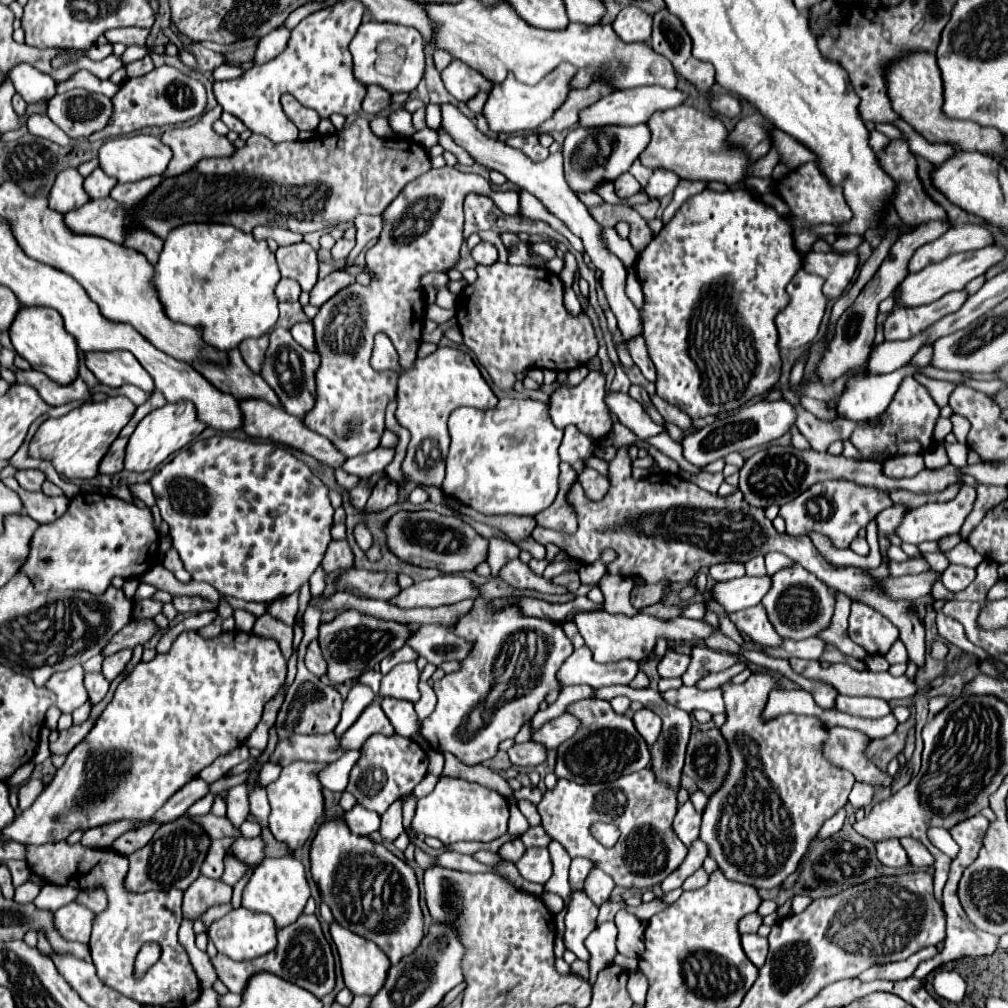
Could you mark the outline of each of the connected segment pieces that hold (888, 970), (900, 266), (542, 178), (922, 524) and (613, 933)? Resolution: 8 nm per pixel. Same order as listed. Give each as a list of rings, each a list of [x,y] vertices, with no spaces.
[[[925,947],[921,949],[919,953],[911,955],[909,959],[905,961],[897,961],[897,963],[887,963],[887,965],[873,965],[871,969],[863,971],[859,975],[861,981],[875,981],[875,979],[889,979],[889,981],[901,981],[901,979],[907,979],[915,973],[915,967],[921,963],[921,961],[927,961],[931,957],[937,955],[937,947]]]
[[[927,223],[927,225],[921,225],[909,233],[903,233],[891,247],[889,255],[885,257],[885,261],[881,263],[879,271],[873,275],[873,279],[863,287],[863,291],[859,293],[859,297],[855,299],[855,303],[849,307],[849,311],[845,311],[839,321],[837,321],[837,331],[835,331],[835,337],[833,341],[829,343],[819,367],[817,367],[817,373],[823,381],[833,381],[837,377],[843,377],[847,375],[849,371],[853,369],[859,369],[863,367],[865,359],[869,357],[871,353],[871,343],[875,339],[875,319],[877,319],[877,313],[879,313],[879,303],[883,299],[887,299],[889,295],[893,295],[893,291],[897,289],[897,285],[905,279],[907,275],[907,263],[911,259],[911,255],[915,253],[917,247],[929,243],[929,241],[935,241],[937,237],[941,237],[951,225],[949,223]]]
[[[449,103],[441,105],[441,129],[445,129],[451,135],[453,141],[457,145],[461,145],[477,163],[485,165],[487,169],[497,169],[509,181],[513,181],[521,189],[533,193],[547,207],[547,211],[551,211],[555,217],[559,217],[571,229],[571,233],[581,237],[581,241],[585,245],[585,253],[589,255],[593,265],[601,271],[601,287],[603,287],[603,291],[607,295],[611,311],[617,317],[617,325],[623,331],[625,341],[631,339],[633,335],[639,335],[641,333],[639,315],[637,315],[637,309],[633,307],[633,303],[629,301],[629,297],[625,293],[627,269],[623,267],[623,261],[617,255],[611,255],[611,251],[607,251],[607,245],[603,243],[603,227],[599,227],[599,223],[595,223],[595,219],[589,213],[589,207],[575,195],[575,191],[571,191],[571,187],[567,187],[567,183],[563,179],[563,157],[561,157],[561,151],[557,151],[555,155],[549,155],[541,163],[533,163],[519,149],[507,147],[507,143],[501,143],[501,141],[485,137],[457,107],[453,107]]]
[[[961,485],[955,499],[947,503],[927,503],[905,513],[897,535],[903,543],[919,545],[923,541],[939,541],[951,533],[959,533],[965,517],[973,511],[977,491],[971,485]]]
[[[613,921],[601,923],[595,931],[585,939],[585,947],[589,951],[589,982],[593,985],[599,971],[611,965],[611,957],[617,953],[617,925]]]

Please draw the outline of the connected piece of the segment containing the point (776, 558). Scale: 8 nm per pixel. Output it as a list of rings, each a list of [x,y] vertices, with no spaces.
[[[769,553],[769,555],[765,555],[765,565],[767,565],[767,573],[769,575],[773,575],[775,571],[779,571],[787,563],[793,563],[793,561],[789,557],[781,555],[781,553]]]

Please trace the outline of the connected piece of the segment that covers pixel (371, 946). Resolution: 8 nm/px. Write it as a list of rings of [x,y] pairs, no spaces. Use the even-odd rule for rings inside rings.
[[[331,923],[331,937],[333,937],[333,943],[337,945],[337,951],[339,951],[339,961],[341,961],[341,973],[343,973],[343,981],[345,981],[345,987],[353,993],[353,995],[377,995],[387,979],[387,971],[391,967],[387,955],[375,947],[375,943],[351,933],[349,929],[341,927],[339,923]]]

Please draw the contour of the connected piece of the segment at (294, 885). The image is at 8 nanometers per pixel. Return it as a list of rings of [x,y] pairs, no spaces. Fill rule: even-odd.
[[[293,855],[279,859],[265,859],[251,875],[247,887],[243,889],[243,907],[259,913],[269,913],[275,919],[277,929],[293,923],[309,899],[309,883],[305,877],[305,867]]]

